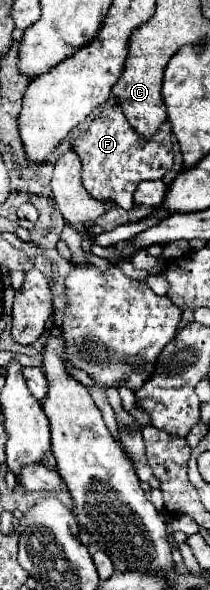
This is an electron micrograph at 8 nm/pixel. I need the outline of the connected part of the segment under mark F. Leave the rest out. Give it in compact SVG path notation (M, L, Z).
M119 106L105 108L99 116L93 118L89 128L73 138L73 152L81 158L83 186L97 200L115 200L121 208L129 210L133 204L133 192L143 180L159 180L173 166L173 142L171 142L171 124L165 122L153 138L137 134L127 122Z

